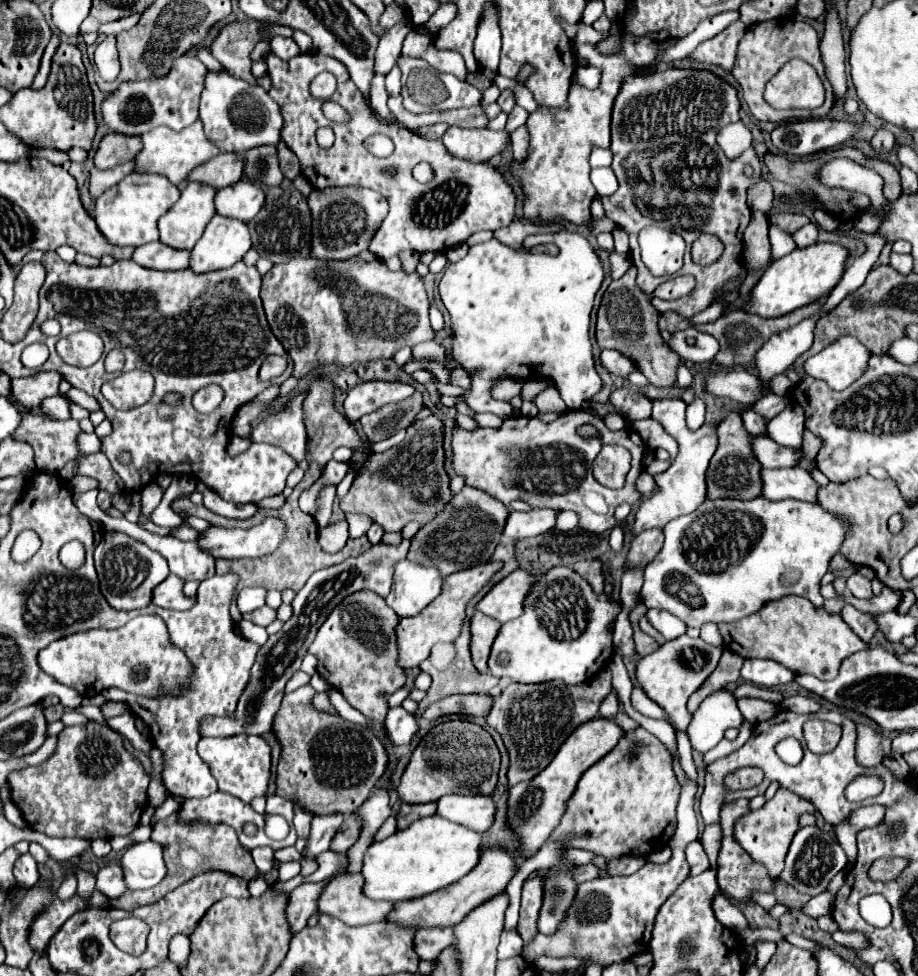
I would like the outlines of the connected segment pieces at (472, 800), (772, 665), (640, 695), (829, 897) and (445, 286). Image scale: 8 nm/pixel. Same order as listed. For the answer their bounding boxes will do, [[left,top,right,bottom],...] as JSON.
[[438,794,496,832],[742,660,794,688],[632,688,668,720],[799,891,836,919],[440,232,604,418]]

